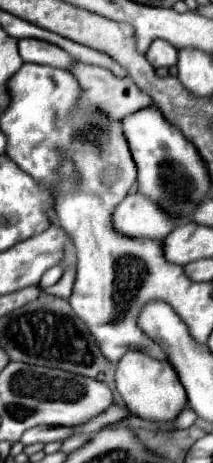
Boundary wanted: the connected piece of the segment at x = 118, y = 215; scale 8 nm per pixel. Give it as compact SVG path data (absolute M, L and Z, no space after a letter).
M140 193L128 195L114 211L112 223L116 231L132 239L156 239L162 241L168 231L172 231L178 221L170 219L154 201L142 197Z

